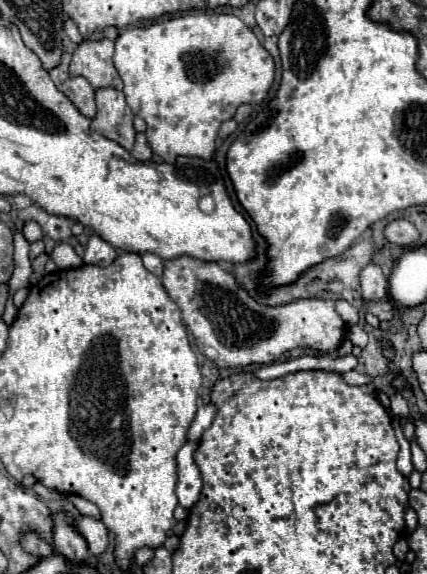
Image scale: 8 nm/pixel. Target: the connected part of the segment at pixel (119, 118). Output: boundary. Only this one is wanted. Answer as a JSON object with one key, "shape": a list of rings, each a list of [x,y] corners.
{"shape":[[[99,88],[95,90],[97,116],[91,120],[91,130],[119,142],[125,150],[133,148],[135,128],[133,128],[133,112],[127,106],[125,94],[115,88]]]}

